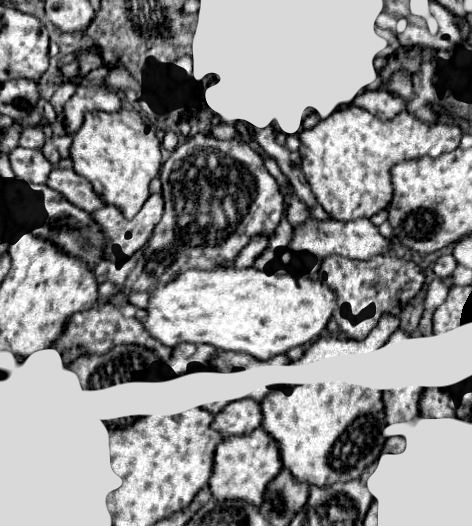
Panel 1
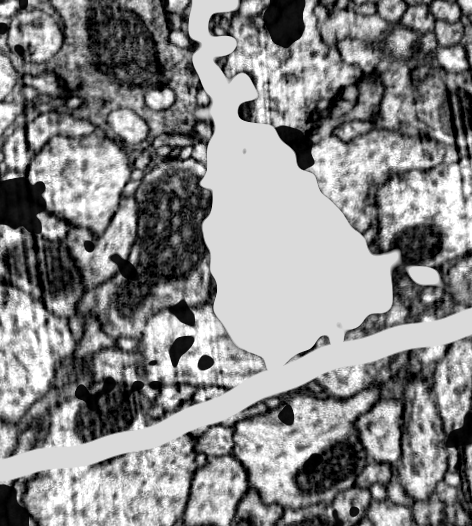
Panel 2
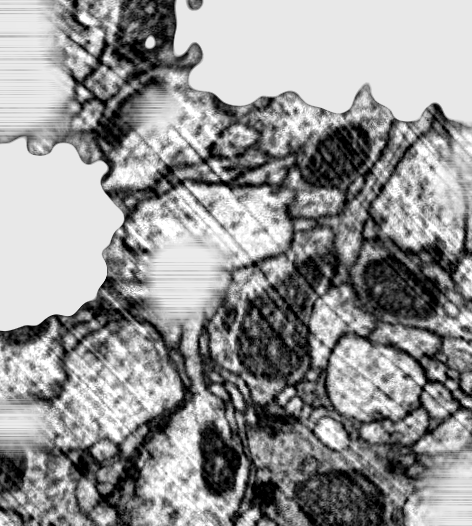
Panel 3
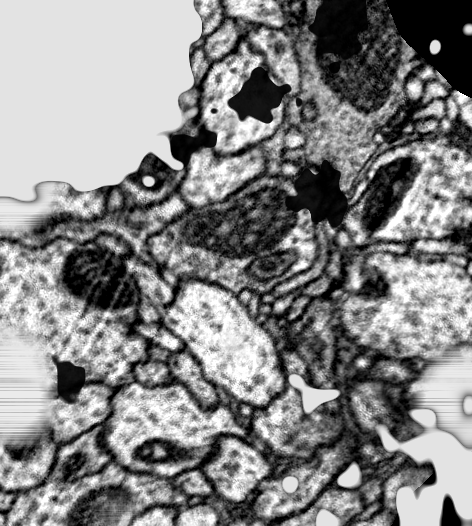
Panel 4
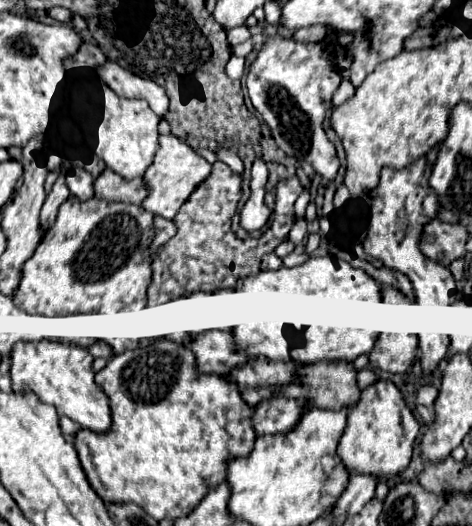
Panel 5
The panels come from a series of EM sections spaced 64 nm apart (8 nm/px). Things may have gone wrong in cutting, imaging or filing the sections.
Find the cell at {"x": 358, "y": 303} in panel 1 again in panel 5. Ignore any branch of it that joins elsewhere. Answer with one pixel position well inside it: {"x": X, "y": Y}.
{"x": 396, "y": 350}

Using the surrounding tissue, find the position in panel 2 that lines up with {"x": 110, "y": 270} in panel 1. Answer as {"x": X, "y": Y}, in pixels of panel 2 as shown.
{"x": 83, "y": 306}

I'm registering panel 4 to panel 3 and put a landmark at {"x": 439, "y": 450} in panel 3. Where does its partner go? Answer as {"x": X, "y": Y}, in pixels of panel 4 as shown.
{"x": 267, "y": 1}

